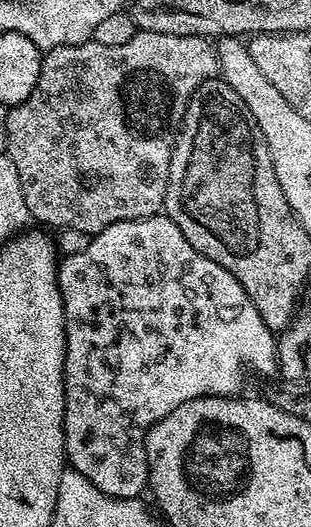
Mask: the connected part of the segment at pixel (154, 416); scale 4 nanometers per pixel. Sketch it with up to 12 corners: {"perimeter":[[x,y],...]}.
{"perimeter":[[171,218],[65,255],[69,469],[147,489],[146,432],[278,369]]}

